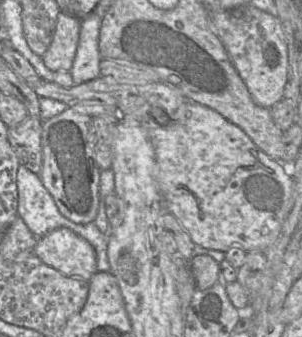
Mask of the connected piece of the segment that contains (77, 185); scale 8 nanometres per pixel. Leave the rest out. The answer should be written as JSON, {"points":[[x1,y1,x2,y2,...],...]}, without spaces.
{"points":[[68,107,61,114,42,121,42,184,53,197,60,213,77,224,94,222,99,208,100,169,96,164,92,146,92,117]]}

